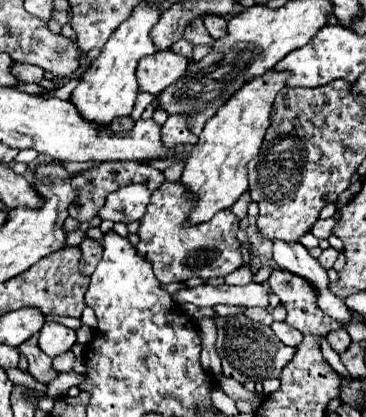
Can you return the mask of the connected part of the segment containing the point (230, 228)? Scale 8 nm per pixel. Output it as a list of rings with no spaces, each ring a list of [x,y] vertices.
[[[165,181],[157,191],[151,193],[151,203],[147,207],[145,217],[141,219],[141,227],[137,231],[139,255],[153,261],[155,277],[161,283],[187,281],[189,277],[225,277],[231,271],[243,265],[241,245],[237,239],[239,221],[231,209],[223,209],[215,215],[215,219],[199,225],[189,225],[189,213],[195,209],[197,197],[183,183]]]

